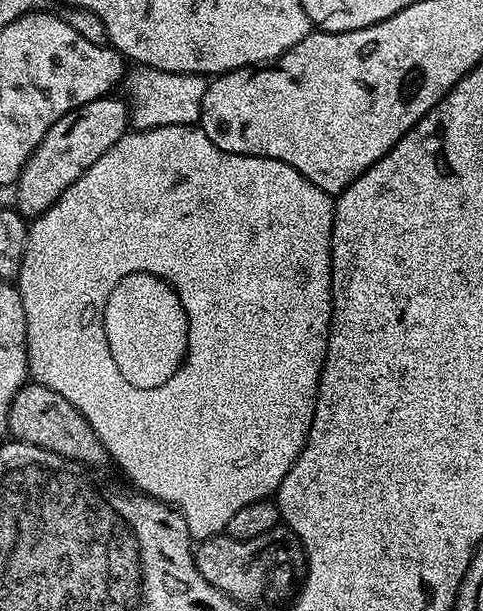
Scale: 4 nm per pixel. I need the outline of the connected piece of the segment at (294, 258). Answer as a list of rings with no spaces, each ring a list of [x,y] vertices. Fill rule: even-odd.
[[[173,125],[172,127],[127,131],[114,146],[108,151],[104,151],[104,155],[100,155],[100,159],[96,159],[96,163],[92,163],[92,167],[88,167],[88,171],[84,171],[80,175],[80,179],[76,179],[76,183],[72,183],[72,187],[68,187],[68,191],[64,191],[64,195],[60,195],[60,199],[56,199],[56,203],[52,203],[52,207],[48,207],[48,211],[44,211],[29,222],[24,263],[16,278],[16,288],[24,303],[24,315],[27,319],[26,363],[29,376],[37,384],[56,391],[56,395],[64,395],[64,399],[68,399],[68,403],[72,403],[72,407],[76,407],[76,411],[80,411],[80,415],[84,415],[84,419],[92,427],[92,431],[96,431],[107,454],[114,449],[114,441],[122,441],[122,437],[118,437],[118,433],[122,433],[122,421],[158,421],[158,477],[150,477],[150,481],[142,481],[141,492],[167,505],[174,506],[184,519],[184,523],[188,523],[191,538],[201,539],[225,534],[228,519],[232,519],[232,515],[236,515],[236,511],[240,511],[240,507],[246,506],[247,503],[273,498],[278,492],[284,475],[288,475],[288,471],[296,463],[296,459],[308,439],[308,431],[312,427],[312,416],[304,415],[302,417],[302,412],[305,409],[306,412],[313,410],[314,399],[318,395],[318,381],[322,377],[322,364],[326,358],[326,340],[330,334],[330,240],[333,226],[334,201],[331,194],[320,191],[320,187],[316,187],[308,179],[304,179],[304,175],[300,175],[292,167],[280,164],[276,159],[249,157],[248,155],[220,151],[220,147],[216,147],[216,143],[212,143],[212,139],[208,139],[208,135],[204,135],[204,131],[198,125]],[[118,267],[120,267],[120,273],[124,267],[128,267],[128,271],[124,271],[116,279],[112,289],[108,291],[110,293],[110,311],[108,313],[90,313],[90,295],[84,295],[84,275],[86,273],[116,273]],[[150,373],[154,376],[154,380],[146,383]]]

